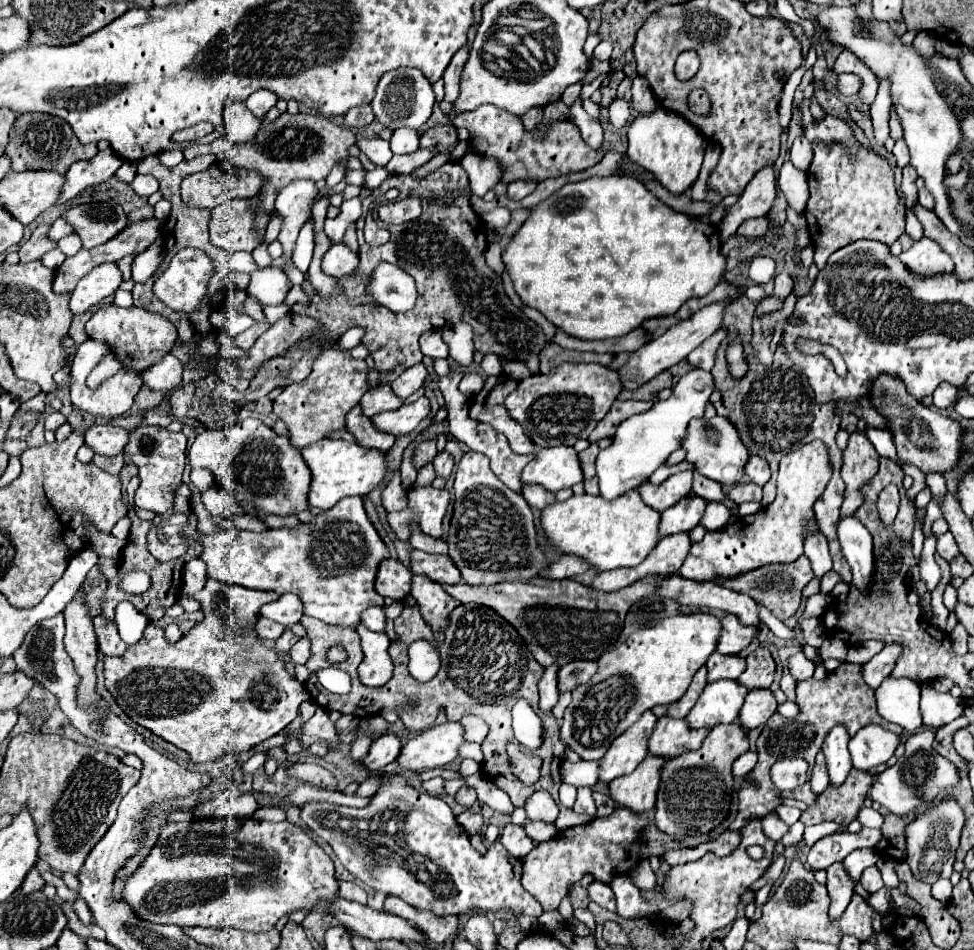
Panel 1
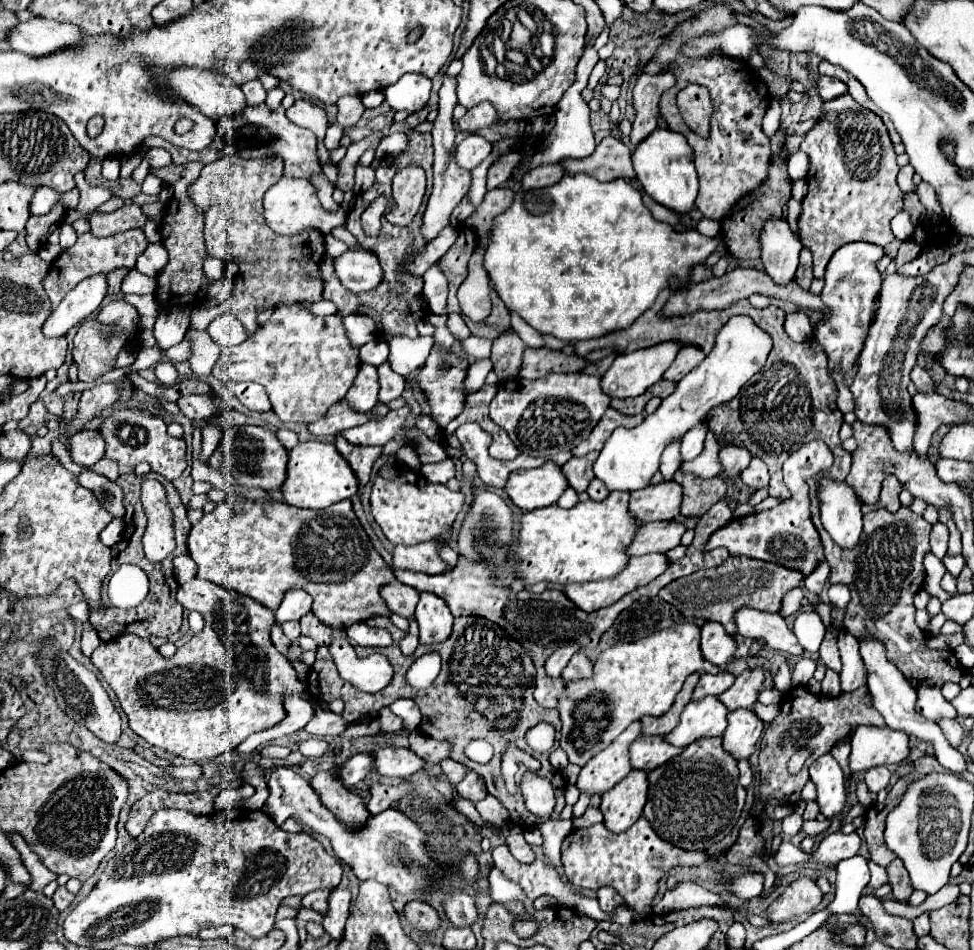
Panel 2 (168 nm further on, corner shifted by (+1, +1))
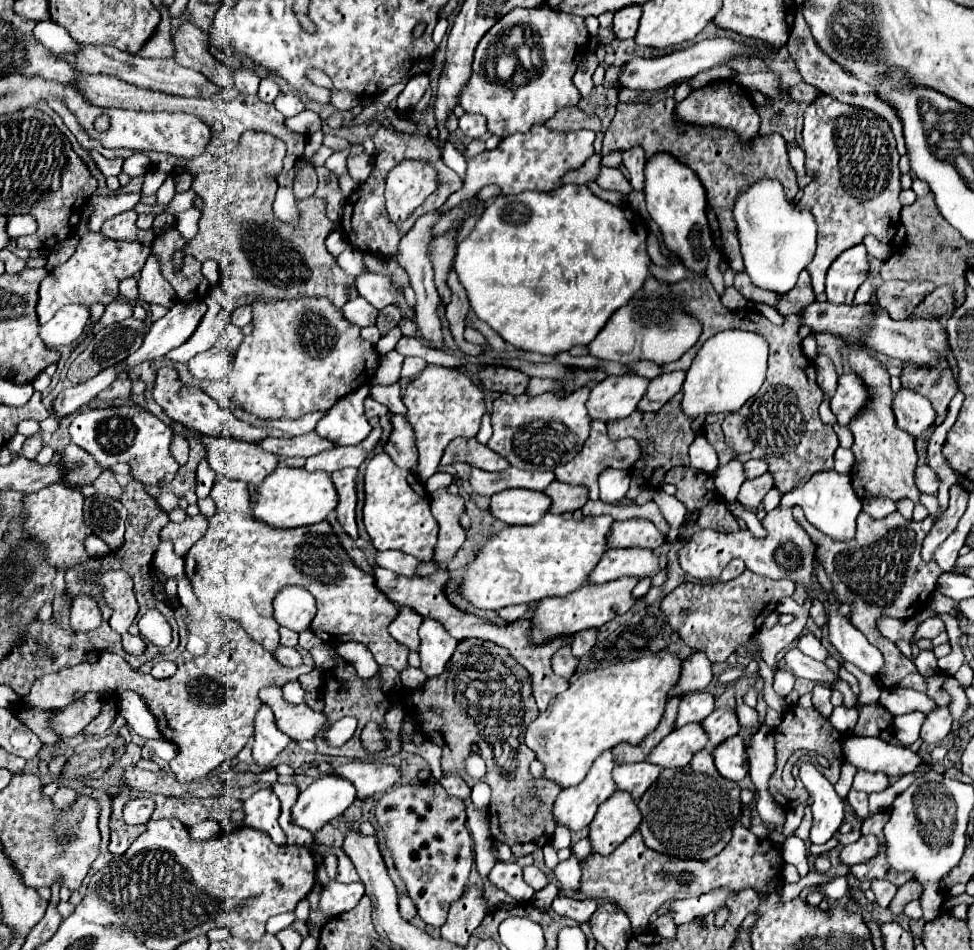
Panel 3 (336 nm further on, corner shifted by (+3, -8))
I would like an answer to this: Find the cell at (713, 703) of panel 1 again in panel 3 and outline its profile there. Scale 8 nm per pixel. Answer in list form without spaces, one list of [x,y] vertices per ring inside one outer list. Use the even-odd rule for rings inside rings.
[[[689,724],[667,734],[659,746],[653,748],[649,760],[661,768],[683,768],[705,746],[707,734],[703,732],[701,724]]]

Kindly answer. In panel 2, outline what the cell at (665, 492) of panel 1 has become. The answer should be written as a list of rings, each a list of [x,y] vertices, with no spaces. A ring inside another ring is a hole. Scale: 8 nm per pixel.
[[[661,481],[657,485],[631,493],[631,513],[641,523],[673,519],[679,515],[683,487],[677,481]]]

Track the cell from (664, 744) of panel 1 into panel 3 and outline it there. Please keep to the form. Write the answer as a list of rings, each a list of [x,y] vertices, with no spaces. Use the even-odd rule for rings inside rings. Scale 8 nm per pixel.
[[[637,762],[637,764],[625,764],[625,766],[615,766],[613,768],[613,782],[617,790],[629,792],[633,800],[637,802],[645,790],[657,780],[661,768],[651,764],[651,762]]]

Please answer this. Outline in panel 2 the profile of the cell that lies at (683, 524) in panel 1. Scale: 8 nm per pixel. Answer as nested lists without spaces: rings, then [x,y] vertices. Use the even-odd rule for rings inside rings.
[[[677,519],[667,521],[667,525],[663,525],[663,521],[651,521],[643,525],[635,535],[629,547],[629,555],[635,557],[645,553],[665,553],[681,543],[681,537],[685,531],[687,531],[685,523]]]

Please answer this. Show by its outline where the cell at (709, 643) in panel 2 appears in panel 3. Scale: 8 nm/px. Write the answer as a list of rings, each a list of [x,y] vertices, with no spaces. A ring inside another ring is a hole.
[[[693,652],[689,658],[681,662],[681,674],[677,680],[677,686],[669,690],[669,698],[683,696],[689,692],[701,692],[711,682],[711,662],[705,658],[705,654]]]

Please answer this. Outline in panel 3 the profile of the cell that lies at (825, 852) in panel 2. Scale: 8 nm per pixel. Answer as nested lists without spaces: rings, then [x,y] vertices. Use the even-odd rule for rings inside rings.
[[[869,834],[861,836],[855,844],[849,844],[841,850],[841,862],[847,866],[859,864],[859,862],[869,862],[869,858],[875,858],[879,854],[879,838]]]

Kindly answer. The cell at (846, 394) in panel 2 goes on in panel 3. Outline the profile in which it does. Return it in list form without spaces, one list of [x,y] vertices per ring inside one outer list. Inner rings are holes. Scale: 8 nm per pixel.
[[[819,356],[815,360],[815,370],[817,370],[817,384],[823,388],[823,392],[827,392],[829,396],[835,394],[835,384],[837,384],[837,372],[835,372],[835,366],[829,358],[825,356]]]

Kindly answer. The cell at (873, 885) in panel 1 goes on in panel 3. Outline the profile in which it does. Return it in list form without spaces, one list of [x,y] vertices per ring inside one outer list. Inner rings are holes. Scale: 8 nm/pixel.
[[[873,880],[871,890],[877,896],[877,904],[891,904],[891,900],[893,900],[893,896],[897,892],[897,886],[887,882],[887,880]]]

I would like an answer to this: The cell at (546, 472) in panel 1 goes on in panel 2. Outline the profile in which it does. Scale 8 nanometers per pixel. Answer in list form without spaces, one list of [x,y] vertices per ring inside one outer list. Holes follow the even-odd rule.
[[[547,461],[543,467],[519,469],[511,473],[505,491],[517,507],[523,511],[533,511],[557,503],[561,493],[567,489],[567,477],[553,461]]]

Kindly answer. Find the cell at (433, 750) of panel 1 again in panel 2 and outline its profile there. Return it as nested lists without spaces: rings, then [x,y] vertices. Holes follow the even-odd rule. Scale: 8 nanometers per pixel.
[[[385,747],[375,751],[375,769],[385,777],[409,777],[425,765],[427,761],[415,755],[411,749]]]

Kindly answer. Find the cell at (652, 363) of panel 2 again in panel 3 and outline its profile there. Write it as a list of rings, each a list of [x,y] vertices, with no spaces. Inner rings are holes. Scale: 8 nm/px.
[[[609,376],[591,388],[587,412],[593,420],[611,422],[627,418],[643,398],[649,380],[643,376]]]

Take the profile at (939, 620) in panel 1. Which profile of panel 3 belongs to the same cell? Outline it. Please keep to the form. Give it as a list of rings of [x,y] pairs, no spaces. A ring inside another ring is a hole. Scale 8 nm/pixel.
[[[933,592],[931,608],[933,608],[937,614],[949,614],[949,612],[955,608],[955,600],[951,600],[951,598],[943,596],[941,592]]]

